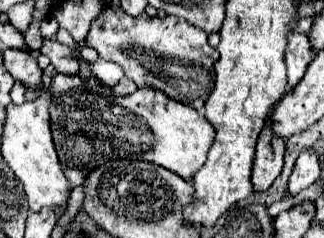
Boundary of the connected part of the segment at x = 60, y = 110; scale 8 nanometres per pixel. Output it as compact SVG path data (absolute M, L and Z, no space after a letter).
M56 74L50 88L54 90L54 104L50 108L52 138L64 174L68 176L72 188L82 184L86 180L86 174L90 174L96 166L116 156L154 162L190 182L192 176L198 172L198 168L202 168L216 136L216 130L212 128L212 124L208 124L204 116L200 116L194 108L188 108L186 104L170 100L168 96L164 96L164 92L156 88L144 88L144 90L138 88L130 96L116 96L112 88L98 86L94 80L86 84L80 76L64 76L64 74Z

